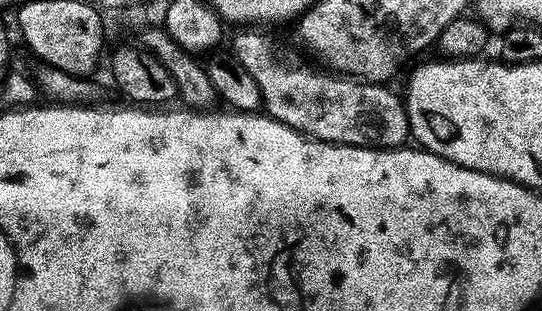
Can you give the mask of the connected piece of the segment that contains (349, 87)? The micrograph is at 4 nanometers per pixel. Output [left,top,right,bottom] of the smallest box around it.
[232,31,410,149]

